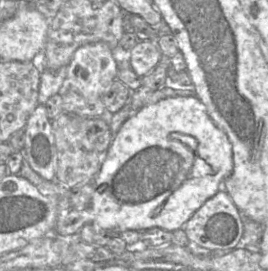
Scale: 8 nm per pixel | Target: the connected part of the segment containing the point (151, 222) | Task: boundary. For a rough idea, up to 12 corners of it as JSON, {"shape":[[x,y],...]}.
{"shape":[[196,96],[144,106],[92,182],[107,231],[183,229],[233,170]]}

